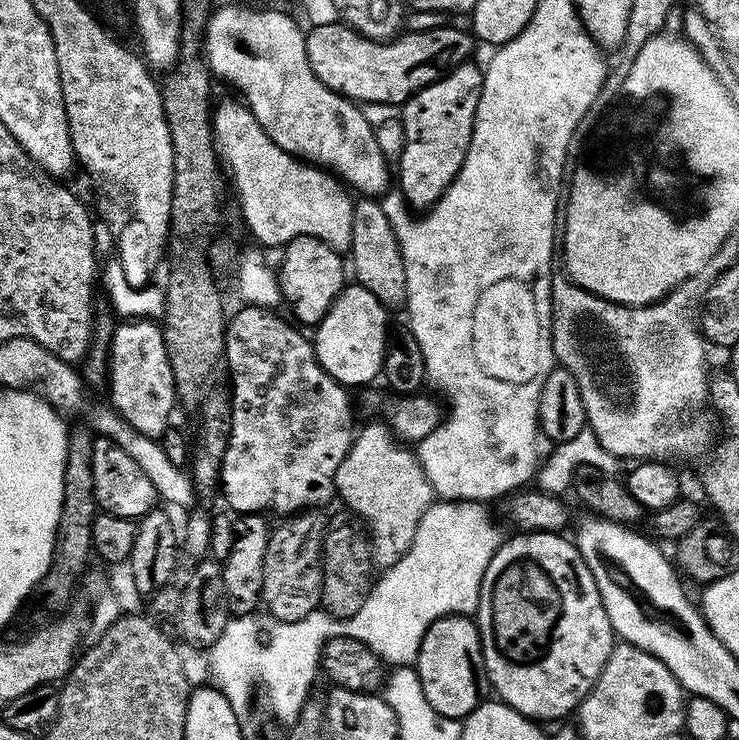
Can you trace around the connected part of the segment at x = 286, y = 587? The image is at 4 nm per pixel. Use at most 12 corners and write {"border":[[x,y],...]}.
{"border":[[327,515],[269,533],[263,605],[273,621],[319,609]]}

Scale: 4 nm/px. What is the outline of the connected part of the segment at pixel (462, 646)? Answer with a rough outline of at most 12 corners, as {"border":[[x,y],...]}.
{"border":[[471,615],[438,618],[414,667],[426,702],[463,721],[489,687]]}

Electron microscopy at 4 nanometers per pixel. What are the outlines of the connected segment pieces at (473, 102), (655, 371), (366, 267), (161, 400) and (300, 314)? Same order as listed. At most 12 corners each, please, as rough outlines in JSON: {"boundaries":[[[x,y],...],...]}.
{"boundaries":[[[462,63],[402,106],[398,191],[438,203],[466,162],[484,81]],[[553,271],[552,345],[631,462],[708,424],[700,280],[628,308]],[[384,205],[352,206],[350,272],[382,306],[408,303]],[[128,318],[112,332],[111,407],[159,440],[177,407],[163,327]],[[313,236],[283,245],[283,303],[315,326],[346,286],[341,253]]]}

